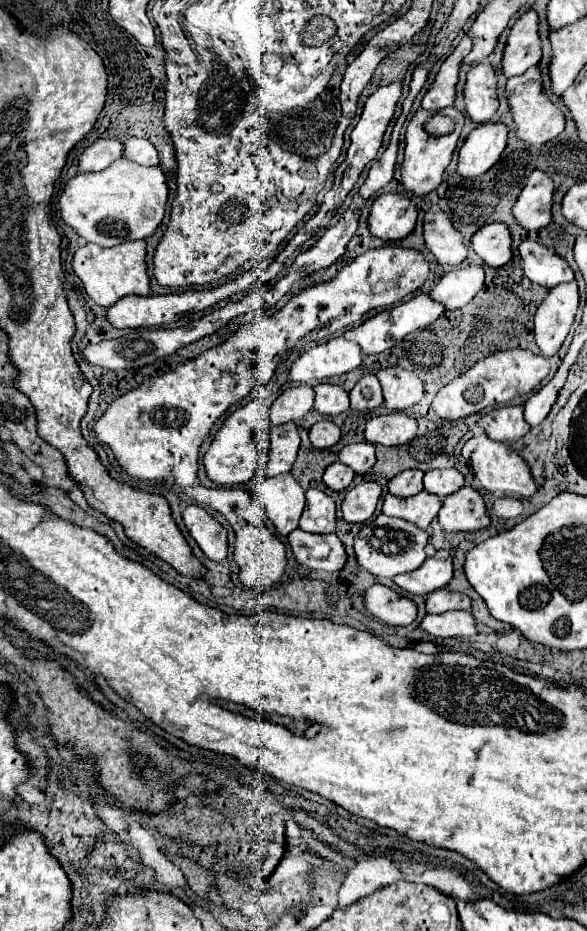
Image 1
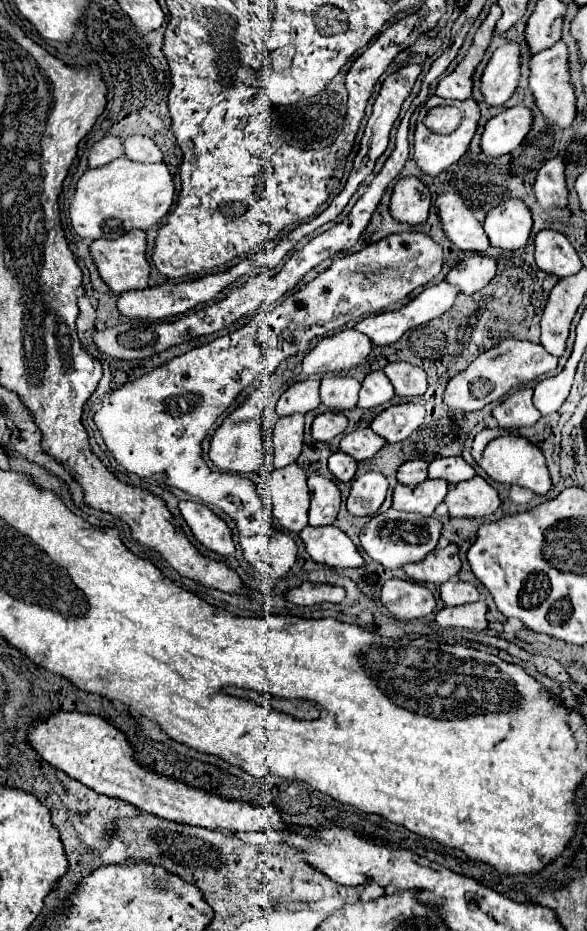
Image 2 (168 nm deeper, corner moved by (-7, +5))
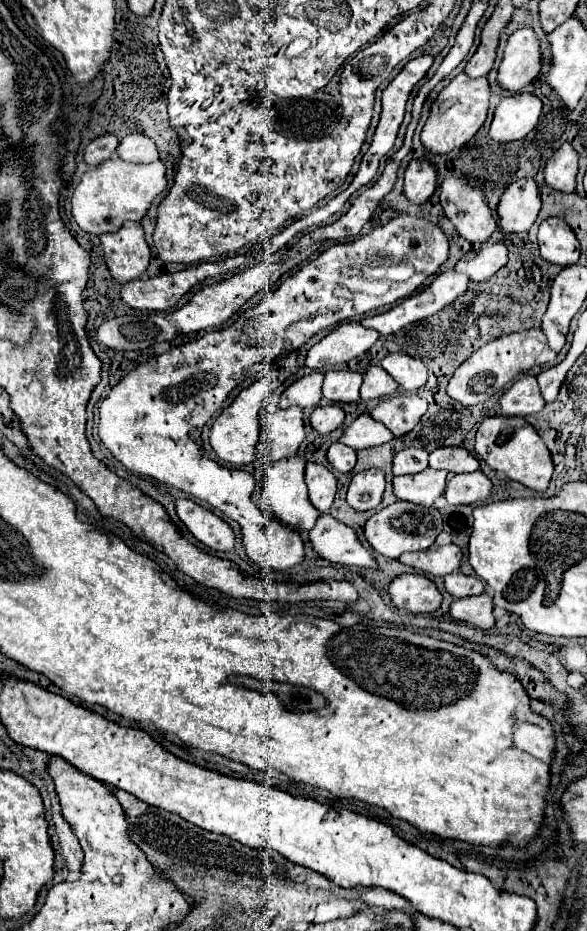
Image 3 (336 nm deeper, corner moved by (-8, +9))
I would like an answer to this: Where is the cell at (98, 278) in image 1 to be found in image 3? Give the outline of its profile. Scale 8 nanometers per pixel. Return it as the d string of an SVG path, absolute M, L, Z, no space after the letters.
M127 222L115 234L101 234L101 248L111 276L119 282L141 278L149 266L149 246L139 222Z

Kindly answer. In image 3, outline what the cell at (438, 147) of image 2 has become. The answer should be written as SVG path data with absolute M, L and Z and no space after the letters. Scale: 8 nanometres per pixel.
M457 74L431 104L429 118L421 130L421 144L431 154L449 154L455 148L463 148L483 126L489 108L489 84L487 78L467 78Z

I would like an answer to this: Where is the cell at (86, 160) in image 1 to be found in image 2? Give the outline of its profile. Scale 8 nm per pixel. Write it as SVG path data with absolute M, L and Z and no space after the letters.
M104 136L100 142L96 142L92 148L90 148L90 154L88 154L88 166L90 168L100 168L116 158L120 158L124 152L122 152L122 142L120 138L116 136Z

